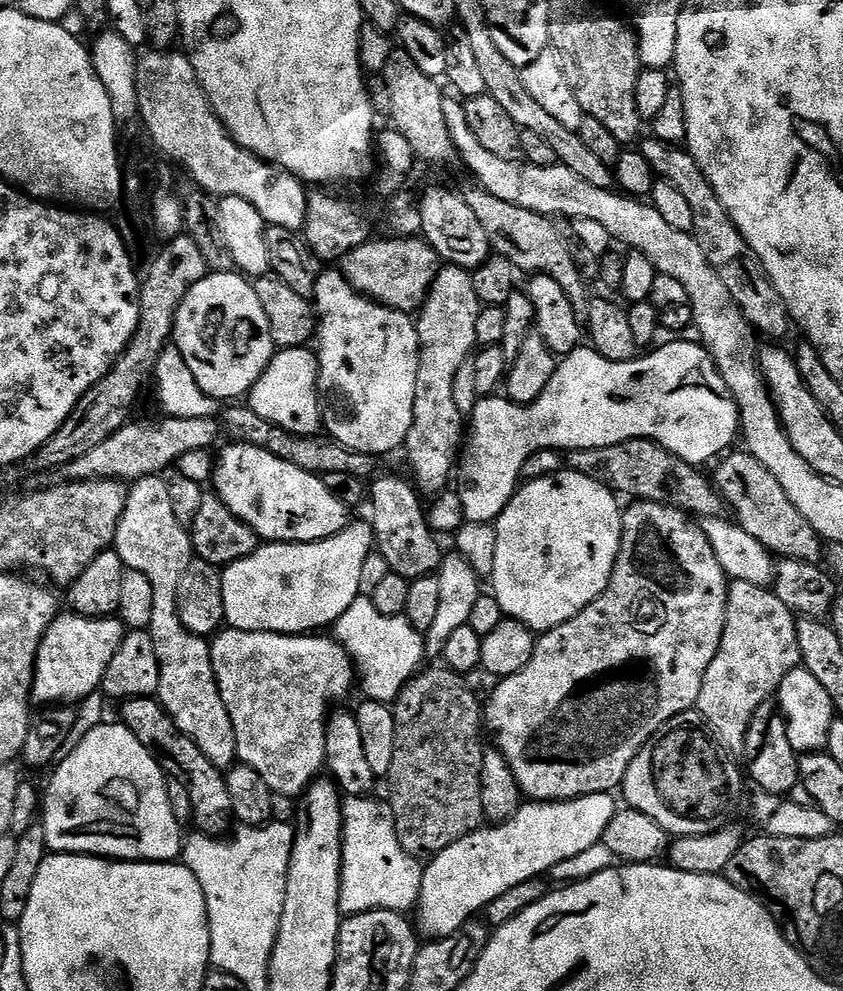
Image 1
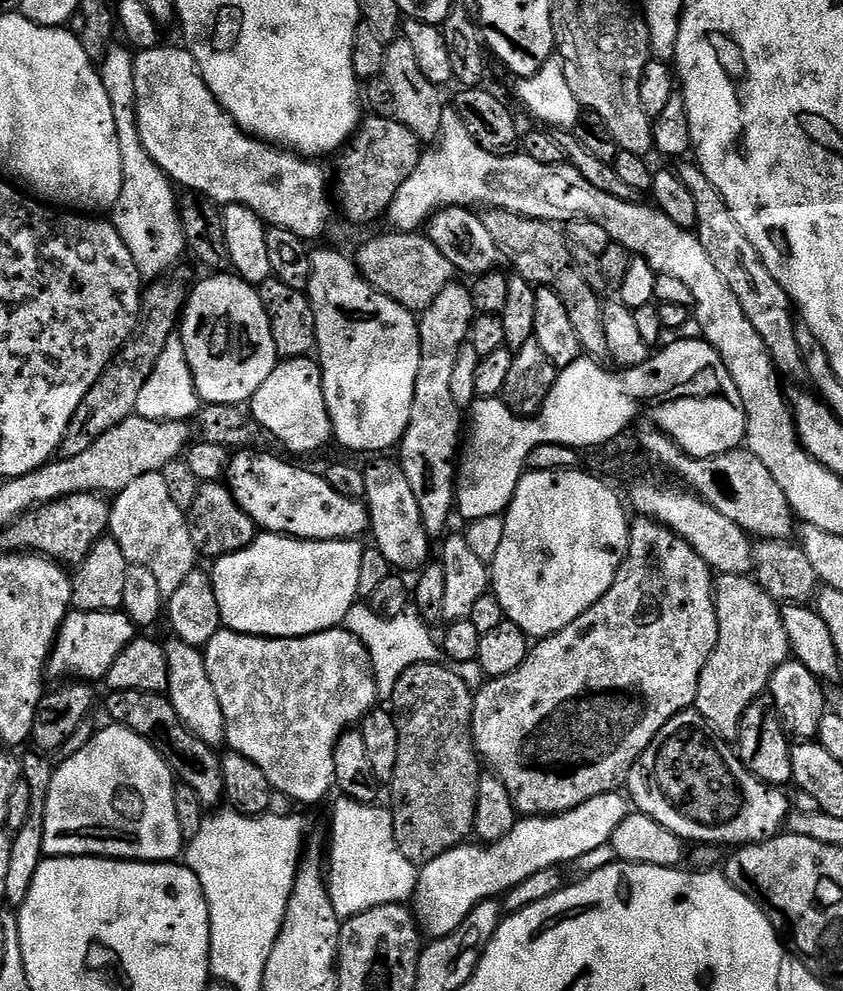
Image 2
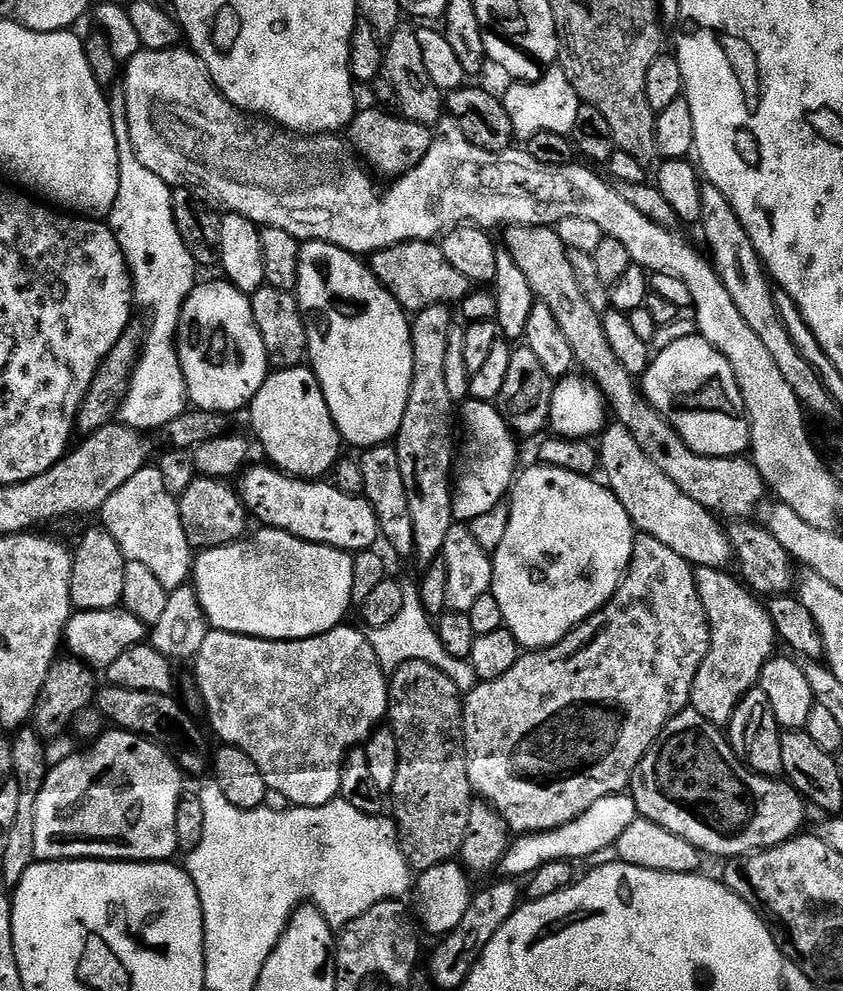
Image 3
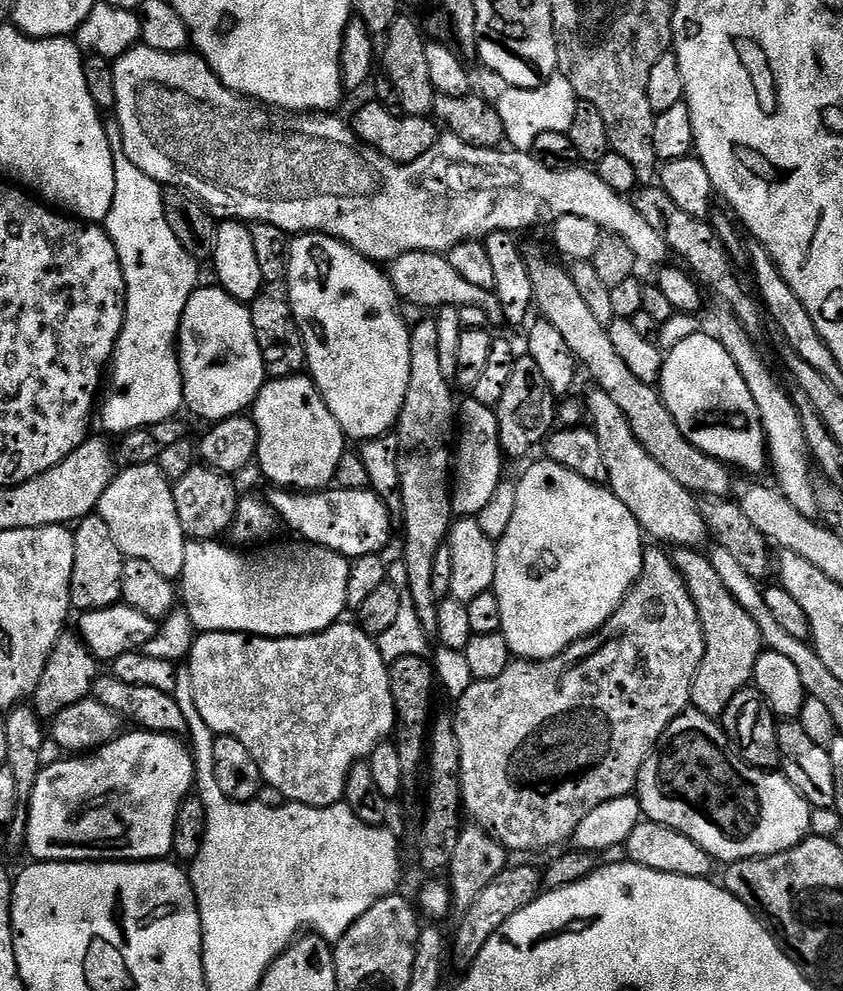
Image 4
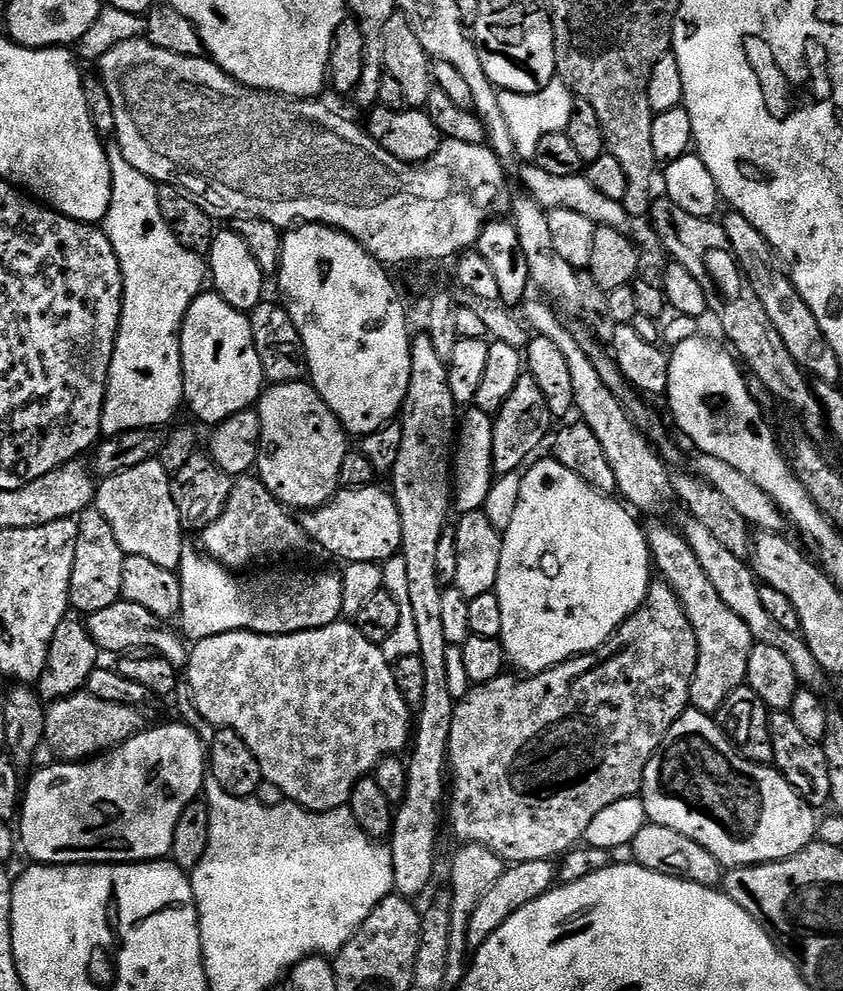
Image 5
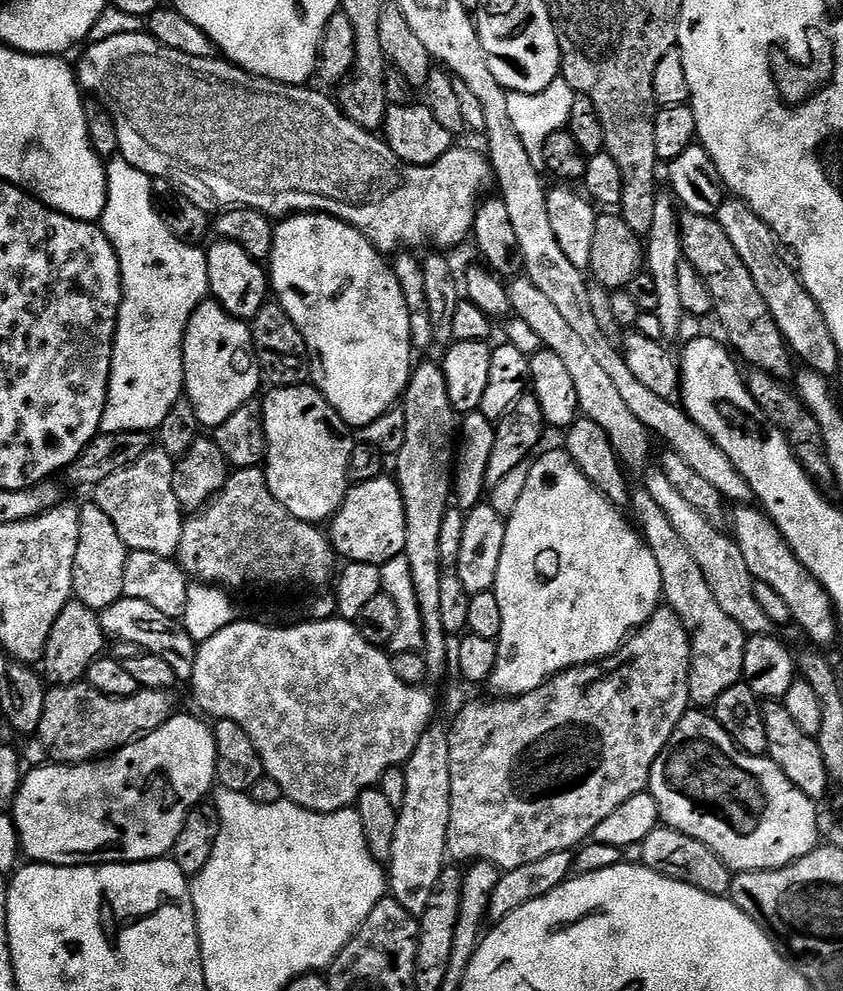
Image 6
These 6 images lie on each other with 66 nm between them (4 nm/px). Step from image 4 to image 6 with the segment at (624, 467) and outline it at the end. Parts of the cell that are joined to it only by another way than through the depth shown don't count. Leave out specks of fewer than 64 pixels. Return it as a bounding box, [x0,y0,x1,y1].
[506,278,650,469]

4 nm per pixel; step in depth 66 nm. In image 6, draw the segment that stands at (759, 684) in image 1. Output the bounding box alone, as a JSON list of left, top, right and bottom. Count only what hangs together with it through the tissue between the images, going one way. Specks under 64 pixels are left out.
[630,488,748,706]

